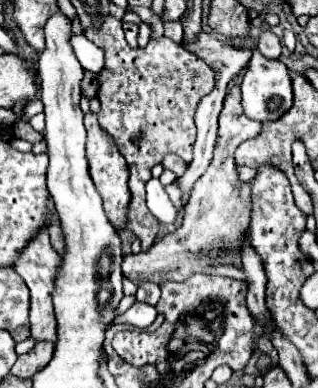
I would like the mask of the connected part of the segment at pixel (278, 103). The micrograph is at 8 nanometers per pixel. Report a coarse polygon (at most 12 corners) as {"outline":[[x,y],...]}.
{"outline":[[254,49],[242,77],[244,115],[282,117],[292,79],[280,61]]}

